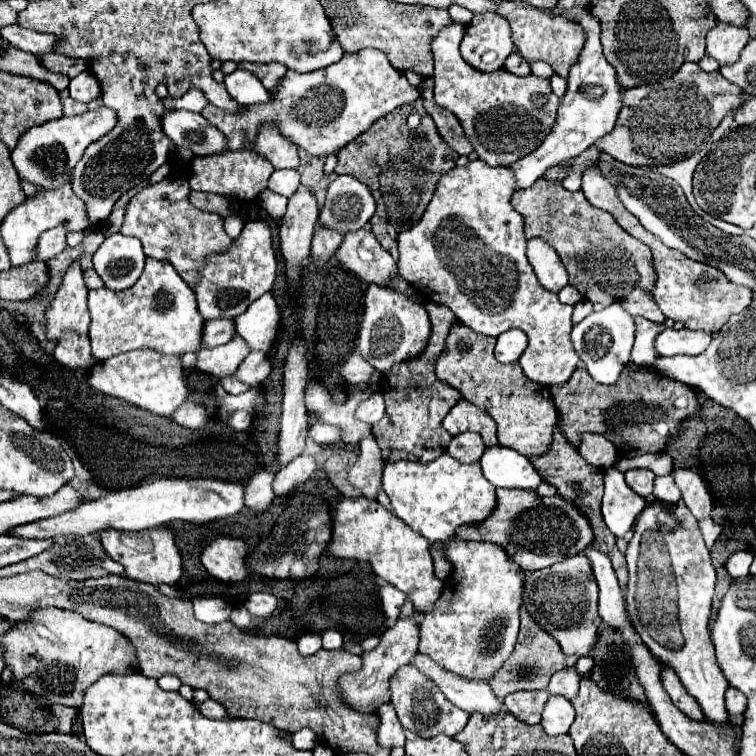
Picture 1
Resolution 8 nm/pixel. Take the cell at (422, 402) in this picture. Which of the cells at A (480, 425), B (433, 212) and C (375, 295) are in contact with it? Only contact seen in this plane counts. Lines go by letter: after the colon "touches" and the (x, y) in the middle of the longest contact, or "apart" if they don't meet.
A: touches (445, 416)
B: touches (447, 307)
C: touches (423, 348)

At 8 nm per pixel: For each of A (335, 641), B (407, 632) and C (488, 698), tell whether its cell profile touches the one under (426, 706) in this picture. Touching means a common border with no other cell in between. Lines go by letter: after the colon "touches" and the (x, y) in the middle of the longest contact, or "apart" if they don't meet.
A: apart
B: touches (391, 677)
C: touches (440, 689)

